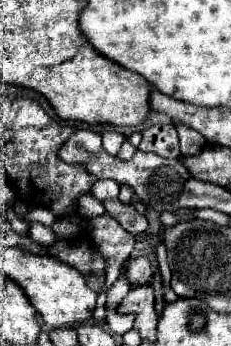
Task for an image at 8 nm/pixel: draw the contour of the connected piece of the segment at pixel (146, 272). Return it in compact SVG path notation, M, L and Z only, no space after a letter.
M138 257L138 259L128 259L122 265L122 275L126 277L130 287L144 287L152 279L154 269L146 257Z

